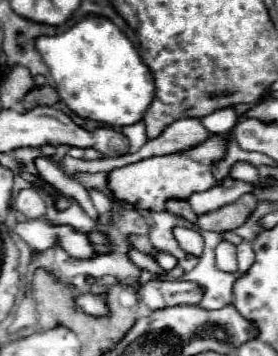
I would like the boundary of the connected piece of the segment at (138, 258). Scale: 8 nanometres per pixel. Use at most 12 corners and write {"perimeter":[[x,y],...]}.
{"perimeter":[[129,247],[127,257],[133,265],[165,275],[165,271],[153,265],[149,255],[141,253],[135,247]]}

